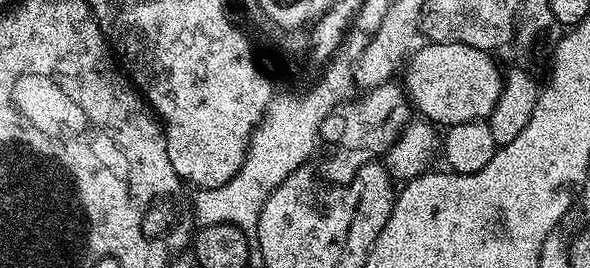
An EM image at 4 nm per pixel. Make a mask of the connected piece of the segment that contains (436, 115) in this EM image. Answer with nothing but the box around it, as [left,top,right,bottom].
[405,41,504,127]

